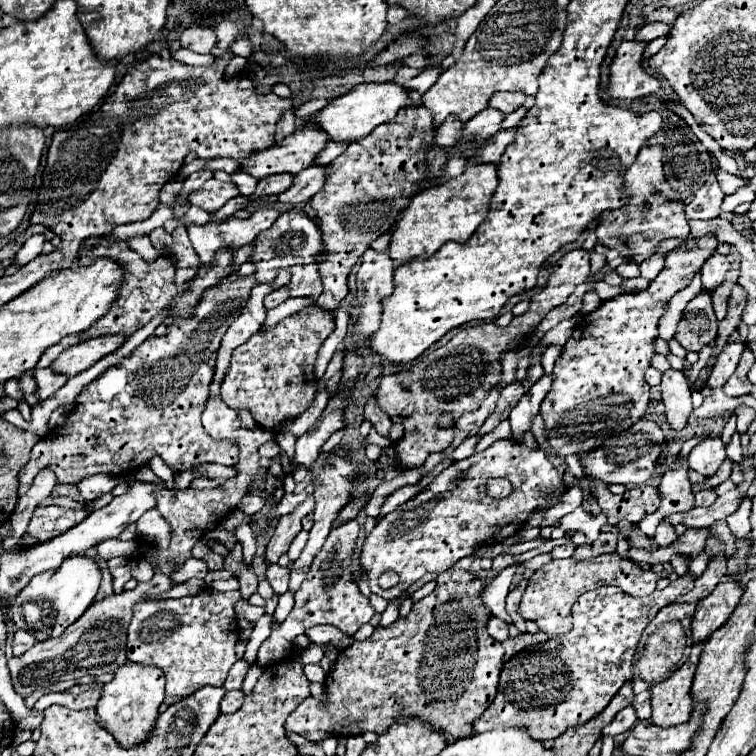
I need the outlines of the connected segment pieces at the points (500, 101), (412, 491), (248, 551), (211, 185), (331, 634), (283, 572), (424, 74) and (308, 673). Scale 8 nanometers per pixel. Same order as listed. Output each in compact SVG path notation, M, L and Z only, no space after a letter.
M495 93L489 99L489 105L503 111L503 113L511 113L515 109L519 109L525 103L525 95L523 93Z
M407 485L407 487L401 487L401 489L397 489L389 499L387 499L387 503L381 507L381 513L376 521L379 521L383 515L387 515L387 513L391 513L391 511L395 511L399 505L403 505L405 501L409 501L409 499L413 499L417 493L421 493L423 491L423 487L419 487L419 485Z
M251 517L245 519L235 530L235 536L243 546L243 559L247 564L252 564L257 549L256 539L251 528Z
M209 179L207 183L203 183L201 189L193 192L189 196L189 203L201 209L205 209L207 213L215 213L219 211L229 199L237 197L239 189L235 185L235 181L217 181L217 179Z
M317 625L317 627L309 627L305 635L309 637L309 641L311 641L311 643L317 643L317 645L335 643L335 645L343 645L343 647L347 647L347 645L351 645L351 641L353 641L353 639L347 639L347 635L343 635L343 633L335 631L335 627L331 627L331 625Z
M281 565L267 567L267 581L275 593L283 595L285 591L289 591L289 573L291 573L289 567L281 567Z
M431 67L431 69L421 71L417 77L405 81L403 87L405 87L407 91L413 91L413 93L423 95L423 91L427 91L431 85L435 85L437 77L439 77L439 67Z
M305 665L303 671L305 671L305 677L309 681L315 681L315 683L323 683L325 681L325 673L323 673L323 669L319 665Z

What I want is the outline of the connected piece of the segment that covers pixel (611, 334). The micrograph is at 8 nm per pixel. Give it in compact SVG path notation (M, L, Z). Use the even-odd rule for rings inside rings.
M709 235L697 239L697 249L671 251L665 259L663 271L651 281L649 289L623 293L603 301L597 311L583 315L578 320L573 335L555 363L551 391L541 403L541 417L547 425L549 445L561 457L591 451L595 445L603 443L607 435L615 435L617 431L623 431L643 418L647 409L635 407L635 402L649 403L645 369L651 367L651 357L655 355L653 341L659 337L659 319L667 311L671 297L685 289L703 263L715 253L717 243L719 241ZM593 363L597 363L595 373ZM593 399L607 399L607 403L595 403L595 407L583 411L583 421L579 421L577 415L571 415L579 405L585 405Z

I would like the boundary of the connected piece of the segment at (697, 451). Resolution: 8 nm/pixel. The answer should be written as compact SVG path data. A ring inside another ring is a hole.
M705 437L697 447L691 449L687 459L691 469L695 469L697 473L715 475L725 459L725 445L721 437Z

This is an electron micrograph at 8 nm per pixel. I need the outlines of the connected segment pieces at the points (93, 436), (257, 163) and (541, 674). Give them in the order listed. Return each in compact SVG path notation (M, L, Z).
M231 275L223 279L221 283L209 287L197 301L195 309L189 313L189 317L175 317L167 333L157 337L149 337L143 341L133 353L133 361L125 367L125 361L119 363L125 369L125 379L121 377L109 377L109 369L99 375L93 383L89 383L77 397L77 407L69 415L67 423L59 427L53 433L47 433L31 453L31 463L23 467L23 473L19 473L19 483L21 485L31 485L35 475L51 467L57 475L57 483L77 483L83 477L105 473L105 475L125 475L131 473L139 467L149 465L149 461L159 455L175 473L199 467L203 463L221 463L221 465L235 465L239 459L239 447L235 441L215 441L211 439L203 425L201 425L201 411L207 401L207 391L209 383L215 373L215 359L217 359L217 349L219 343L233 323L233 319L241 313L241 309L247 305L251 289L259 281L255 277L237 277Z
M297 127L295 133L285 137L281 143L245 159L241 163L241 171L253 175L255 179L263 179L275 173L297 175L301 169L313 163L313 159L323 151L327 143L327 135L317 127Z
M687 573L685 577L679 577L677 581L669 583L669 587L665 587L663 591L657 589L649 597L641 597L641 599L635 599L619 591L617 587L599 587L599 589L587 591L573 605L573 629L565 637L549 639L547 643L553 643L549 645L549 649L543 647L537 651L527 651L505 663L501 671L497 697L487 707L487 711L479 719L473 721L473 731L483 733L501 723L523 723L531 731L531 737L545 741L545 739L555 739L563 731L571 727L579 727L587 723L589 719L593 719L595 715L599 715L615 697L615 693L623 687L623 683L633 681L631 665L633 665L633 657L635 657L639 639L643 635L643 629L663 607L673 603L679 595L685 595L687 591L691 591L693 583L695 581Z

